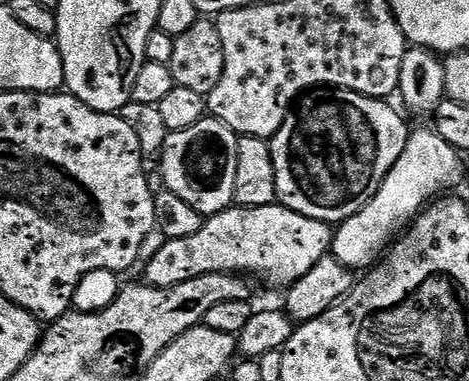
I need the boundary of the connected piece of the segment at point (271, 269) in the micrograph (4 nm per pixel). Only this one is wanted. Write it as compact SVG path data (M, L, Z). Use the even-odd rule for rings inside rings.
M228 207L204 220L199 233L192 237L165 239L162 247L149 259L144 282L150 287L174 287L183 281L203 277L207 273L258 275L273 287L288 289L299 281L333 249L335 231L330 224L303 217L290 207Z

